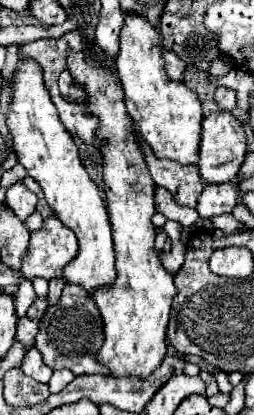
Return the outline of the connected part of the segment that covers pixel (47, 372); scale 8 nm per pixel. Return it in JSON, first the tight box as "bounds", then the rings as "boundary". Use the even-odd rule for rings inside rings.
{"bounds":[21,348,53,382],"boundary":[[[31,348],[31,350],[27,352],[27,356],[23,358],[23,364],[21,364],[21,370],[23,370],[29,378],[33,378],[33,380],[37,380],[37,382],[49,382],[51,374],[53,374],[53,370],[43,364],[41,354],[39,354],[37,348]]]}

